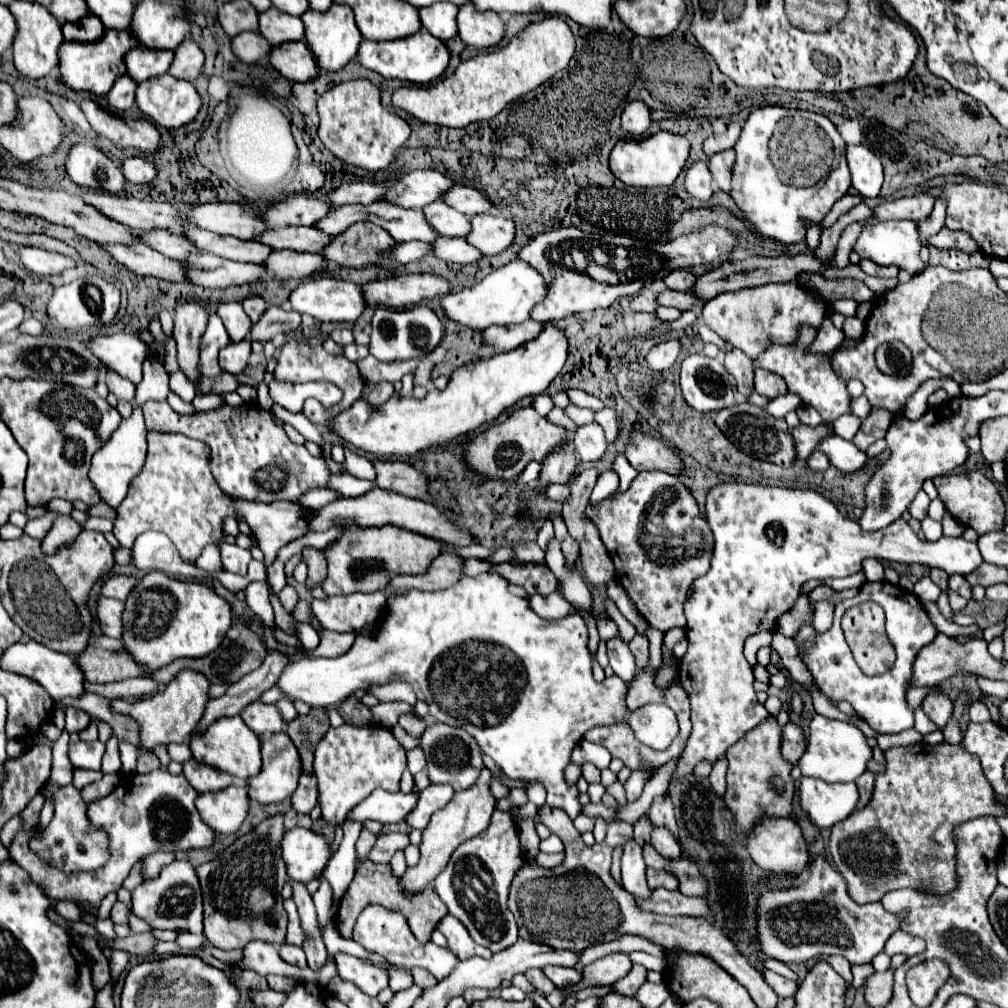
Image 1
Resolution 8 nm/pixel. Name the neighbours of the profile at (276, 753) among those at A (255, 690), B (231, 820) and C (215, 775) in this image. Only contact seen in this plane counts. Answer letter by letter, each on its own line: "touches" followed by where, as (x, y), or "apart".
A: apart
B: touches (247, 792)
C: apart

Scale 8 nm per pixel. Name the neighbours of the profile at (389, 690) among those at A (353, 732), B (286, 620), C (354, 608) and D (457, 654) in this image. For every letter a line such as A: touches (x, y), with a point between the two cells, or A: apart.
A: apart
B: apart
C: apart
D: touches (402, 681)

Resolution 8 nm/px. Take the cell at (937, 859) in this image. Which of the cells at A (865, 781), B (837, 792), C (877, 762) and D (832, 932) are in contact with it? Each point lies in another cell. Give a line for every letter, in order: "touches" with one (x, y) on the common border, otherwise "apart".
A: touches (871, 794)
B: touches (844, 819)
C: touches (885, 764)
D: touches (850, 895)

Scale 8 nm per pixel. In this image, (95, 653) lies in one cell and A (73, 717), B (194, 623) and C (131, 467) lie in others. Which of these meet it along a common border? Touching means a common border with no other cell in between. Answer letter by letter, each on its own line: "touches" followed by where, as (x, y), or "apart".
A: apart
B: touches (132, 656)
C: apart

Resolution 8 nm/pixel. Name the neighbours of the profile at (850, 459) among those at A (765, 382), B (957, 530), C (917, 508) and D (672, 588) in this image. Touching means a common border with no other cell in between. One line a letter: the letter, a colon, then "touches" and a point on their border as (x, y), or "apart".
A: apart
B: apart
C: apart
D: apart

